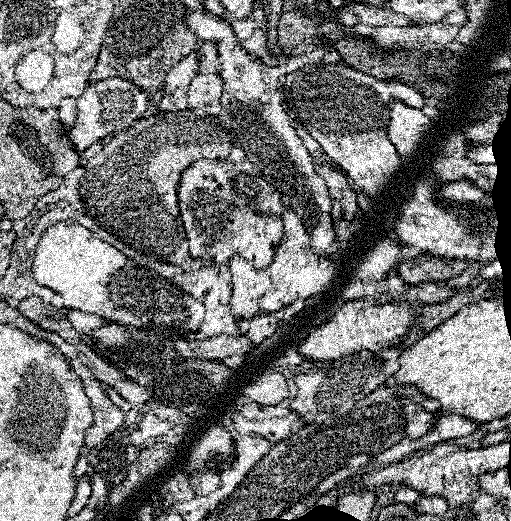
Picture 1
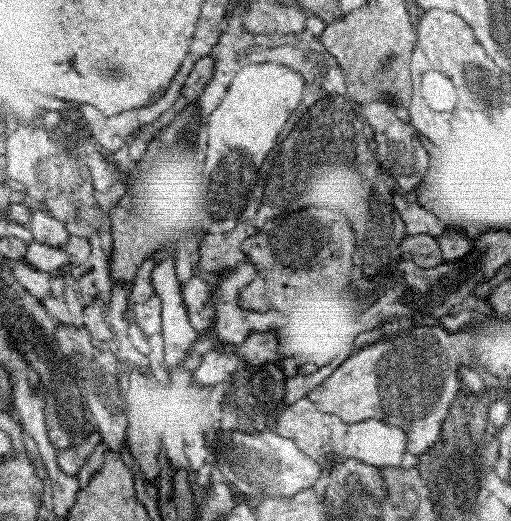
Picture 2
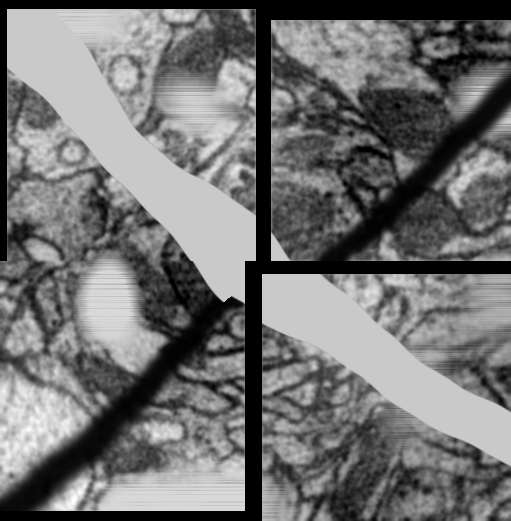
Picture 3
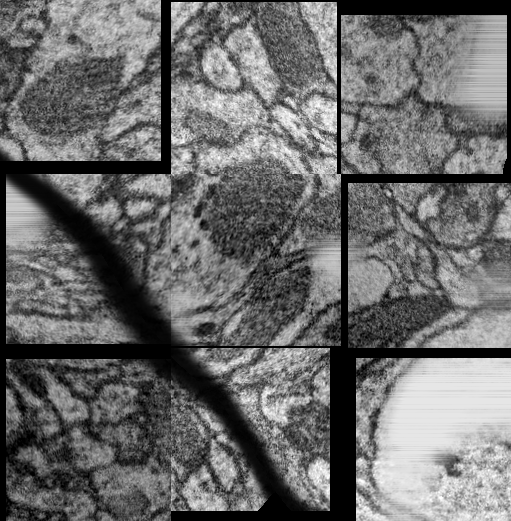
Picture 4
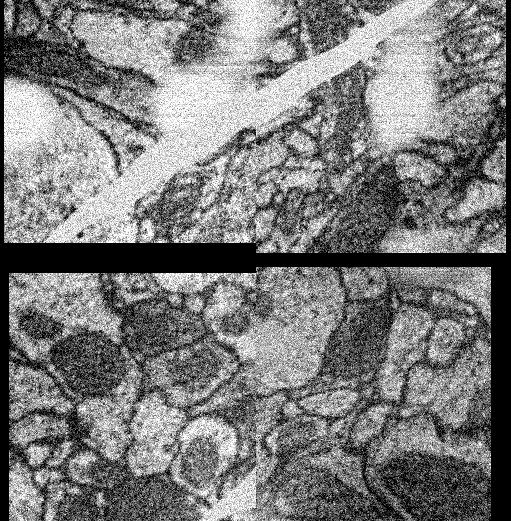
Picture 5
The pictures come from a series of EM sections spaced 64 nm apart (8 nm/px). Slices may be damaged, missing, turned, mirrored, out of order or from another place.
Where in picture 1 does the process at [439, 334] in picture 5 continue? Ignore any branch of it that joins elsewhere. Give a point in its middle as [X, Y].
[206, 89]

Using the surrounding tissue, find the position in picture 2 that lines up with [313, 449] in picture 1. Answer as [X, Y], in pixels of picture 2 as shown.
[42, 341]

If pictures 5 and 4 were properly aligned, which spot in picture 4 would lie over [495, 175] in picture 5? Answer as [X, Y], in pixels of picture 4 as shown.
[46, 426]

